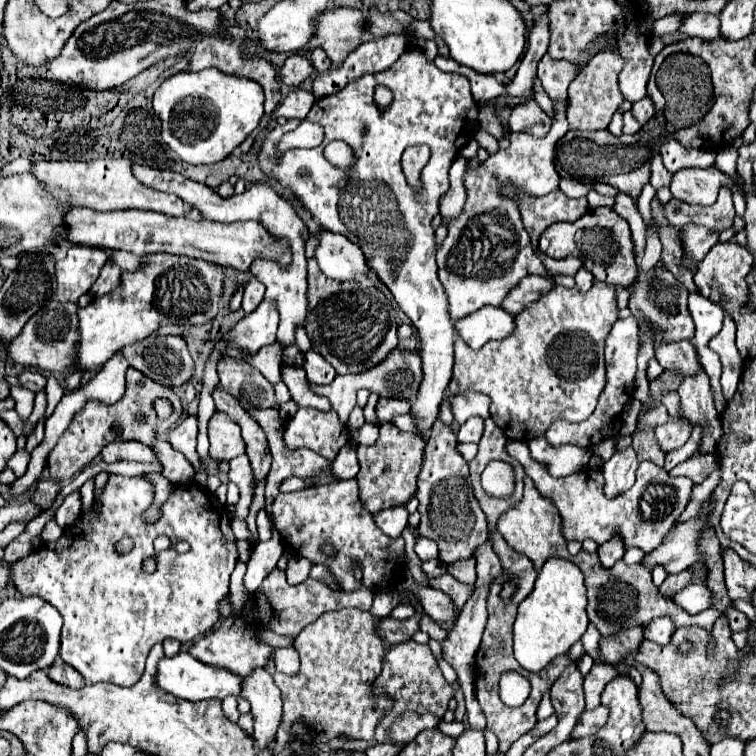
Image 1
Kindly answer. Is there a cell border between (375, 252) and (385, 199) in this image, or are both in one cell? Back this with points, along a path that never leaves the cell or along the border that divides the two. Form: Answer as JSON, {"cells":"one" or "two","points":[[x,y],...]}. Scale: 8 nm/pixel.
{"cells":"one","points":[[399,230]]}

